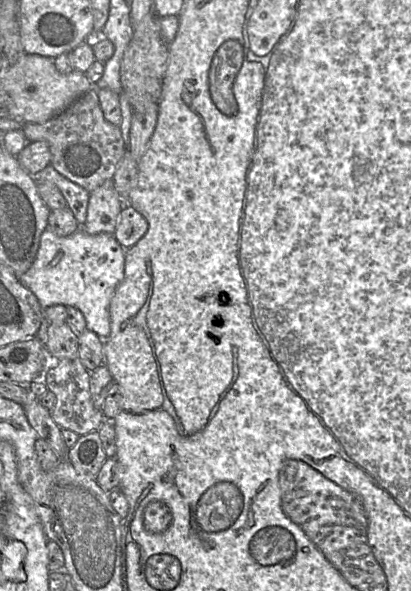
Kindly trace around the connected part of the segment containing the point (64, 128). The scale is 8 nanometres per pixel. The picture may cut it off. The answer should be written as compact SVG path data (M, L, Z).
M93 86L79 96L63 112L44 123L26 123L23 132L29 142L45 141L51 152L51 165L64 177L89 193L114 176L126 151L121 129L109 123Z

